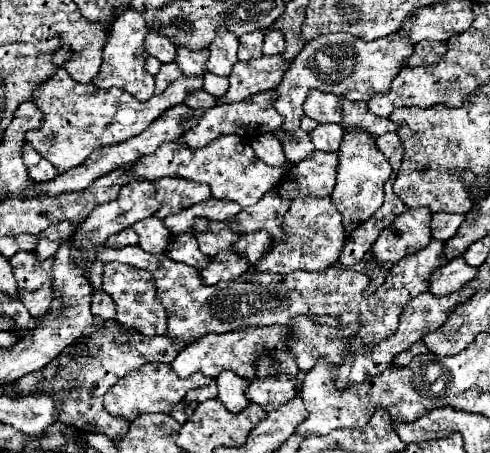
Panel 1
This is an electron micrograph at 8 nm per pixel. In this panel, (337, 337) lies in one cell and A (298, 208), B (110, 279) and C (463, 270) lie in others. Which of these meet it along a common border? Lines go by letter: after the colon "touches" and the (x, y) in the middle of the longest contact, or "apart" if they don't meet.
A: touches (292, 271)
B: touches (152, 284)
C: touches (432, 273)

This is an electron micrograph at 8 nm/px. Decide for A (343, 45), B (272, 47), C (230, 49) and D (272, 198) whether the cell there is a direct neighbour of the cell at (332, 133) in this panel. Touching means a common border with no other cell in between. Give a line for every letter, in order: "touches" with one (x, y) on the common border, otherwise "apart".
A: touches (311, 141)
B: apart
C: apart
D: apart

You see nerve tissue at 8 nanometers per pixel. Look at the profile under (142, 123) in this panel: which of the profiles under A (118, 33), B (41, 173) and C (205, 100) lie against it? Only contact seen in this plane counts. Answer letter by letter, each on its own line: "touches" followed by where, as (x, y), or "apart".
A: touches (124, 90)
B: touches (52, 164)
C: touches (191, 92)

